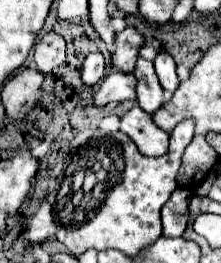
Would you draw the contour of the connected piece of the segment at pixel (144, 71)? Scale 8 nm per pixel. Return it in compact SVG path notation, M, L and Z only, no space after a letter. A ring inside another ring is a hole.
M142 56L132 72L136 76L136 100L148 114L154 114L164 104L164 90L154 72L154 64Z

